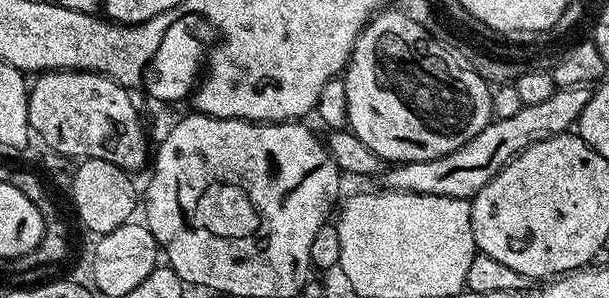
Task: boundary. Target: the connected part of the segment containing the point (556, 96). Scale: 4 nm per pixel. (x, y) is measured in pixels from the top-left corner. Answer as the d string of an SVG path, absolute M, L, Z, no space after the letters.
M585 85L555 88L552 99L544 99L544 103L523 105L520 111L516 111L516 115L508 119L491 120L472 139L468 139L468 143L456 147L456 151L448 155L391 164L387 168L390 170L386 169L384 173L385 188L396 193L472 199L509 161L528 147L573 130L577 126L578 116L590 101L590 95L591 90Z

